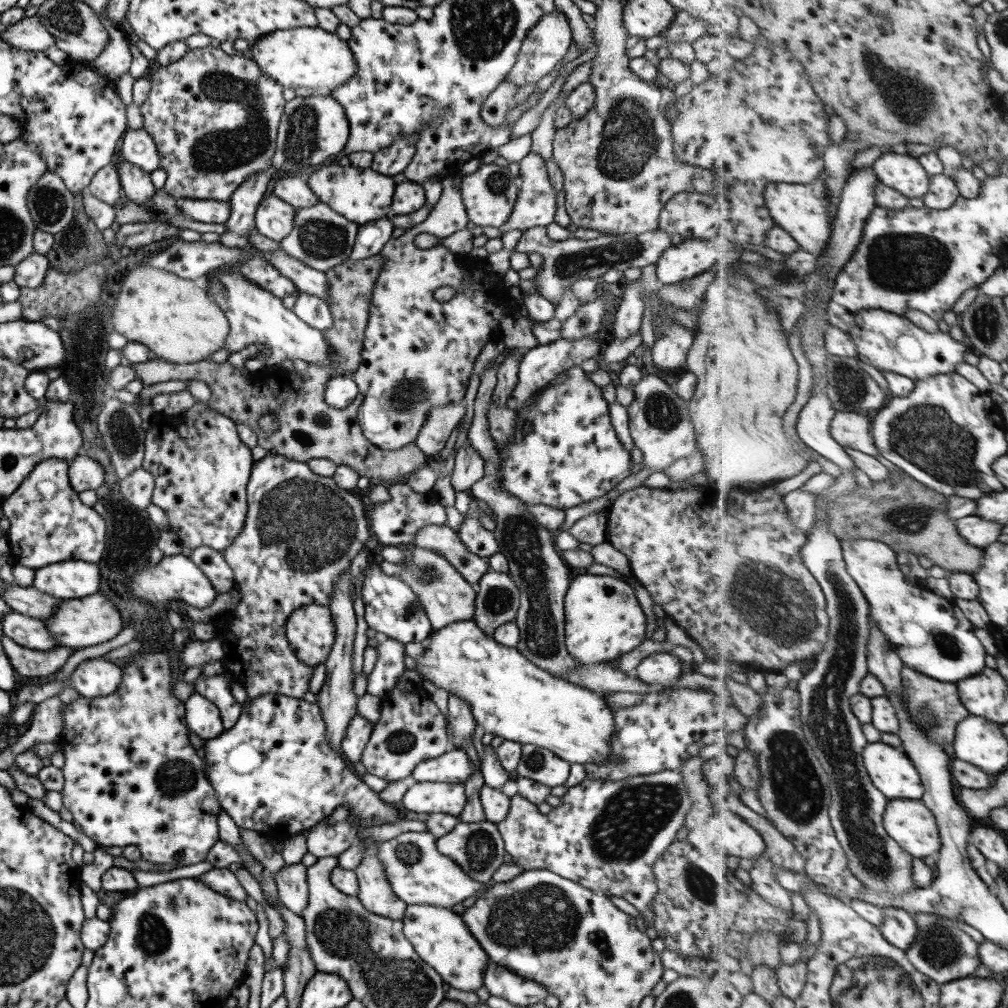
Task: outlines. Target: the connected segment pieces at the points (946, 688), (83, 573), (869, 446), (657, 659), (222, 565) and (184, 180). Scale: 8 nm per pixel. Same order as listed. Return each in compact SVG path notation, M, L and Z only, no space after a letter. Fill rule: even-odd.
M907 665L904 666L902 672L902 681L903 698L909 706L909 712L919 722L919 726L927 732L927 736L931 738L931 741L935 740L935 744L939 744L943 748L947 748L947 744L953 744L957 724L971 715L970 710L961 700L959 684L925 676L925 674L914 668L909 668ZM925 724L941 724L941 726L925 726Z
M65 560L34 569L32 587L57 599L83 598L97 593L99 572L95 563Z
M839 411L831 423L833 438L847 448L875 456L880 454L873 438L873 422L865 413Z
M667 651L651 653L634 668L635 678L654 686L655 689L674 686L677 677L681 675L685 666L677 657Z
M207 546L191 549L189 559L209 580L215 594L225 594L235 585L232 570L223 560L220 551L215 551Z
M207 45L202 48L188 49L187 52L185 52L185 56L179 58L176 62L171 62L166 66L159 66L159 68L157 68L157 70L155 70L155 72L149 76L149 84L150 89L147 93L147 97L145 97L145 101L143 101L141 106L139 106L141 116L143 116L142 128L145 129L145 132L149 133L149 136L151 136L151 139L153 139L155 148L157 149L157 154L159 155L159 168L166 172L166 179L162 186L162 190L164 190L165 193L171 195L171 197L173 197L176 201L180 201L182 199L209 200L211 198L216 201L228 201L230 195L233 194L234 190L237 188L237 186L239 186L239 184L241 184L241 182L244 182L244 180L247 179L249 174L257 174L257 172L263 172L263 170L270 170L271 157L273 156L274 148L276 147L276 132L278 128L278 122L280 121L281 114L283 114L285 106L285 101L283 100L283 97L281 97L281 91L284 88L280 84L277 84L275 80L263 74L263 72L261 72L261 70L259 70L259 68L257 68L257 66L251 60L244 58L241 54L228 56L225 52L223 52L223 50L219 49L219 47L211 47L211 45Z

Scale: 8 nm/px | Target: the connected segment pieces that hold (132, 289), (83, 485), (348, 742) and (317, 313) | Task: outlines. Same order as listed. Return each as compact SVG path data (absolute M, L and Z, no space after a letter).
M137 266L127 272L122 283L114 301L110 324L113 331L127 341L143 344L155 353L156 358L178 365L207 359L213 352L223 348L228 334L227 320L198 281L181 279L160 269Z
M80 451L68 463L68 481L75 492L95 490L103 484L103 467Z
M355 713L343 733L339 744L340 755L352 767L360 760L363 748L370 738L374 723Z
M300 293L291 311L299 320L316 330L323 331L332 326L328 304L315 296Z

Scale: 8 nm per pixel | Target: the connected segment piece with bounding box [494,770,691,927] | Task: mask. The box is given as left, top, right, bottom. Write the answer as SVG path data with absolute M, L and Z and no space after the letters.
M679 770L662 771L651 775L633 776L619 781L590 780L567 789L560 797L562 804L548 814L540 814L537 806L517 793L510 798L507 815L495 823L503 842L504 851L511 857L511 863L527 869L544 869L571 880L588 890L617 896L629 902L641 914L647 926L653 927L651 900L657 893L652 871L655 860L675 840L675 833L684 826L684 819L691 809Z

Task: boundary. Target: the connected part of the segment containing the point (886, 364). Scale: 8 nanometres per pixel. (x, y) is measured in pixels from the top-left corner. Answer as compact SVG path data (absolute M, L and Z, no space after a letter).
M861 311L855 318L856 328L852 329L850 336L857 345L857 357L882 373L896 372L916 381L951 373L955 371L955 366L959 362L964 362L963 354L972 350L966 340L957 342L955 338L941 330L932 334L925 332L905 316L899 316L895 312Z

